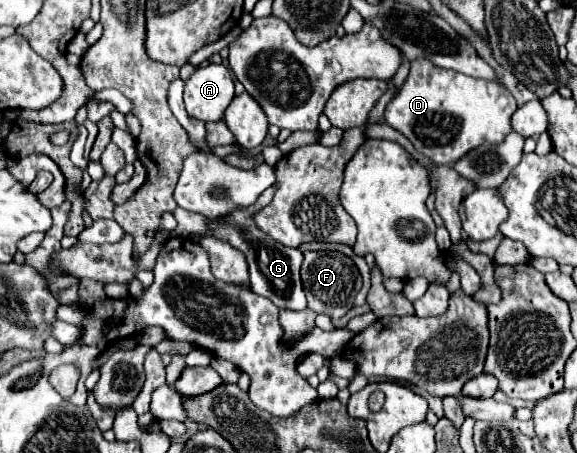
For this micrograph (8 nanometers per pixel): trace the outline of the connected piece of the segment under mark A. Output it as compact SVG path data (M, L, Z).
M209 64L197 70L185 82L185 110L189 116L215 122L223 120L223 112L233 98L233 74L223 64Z

